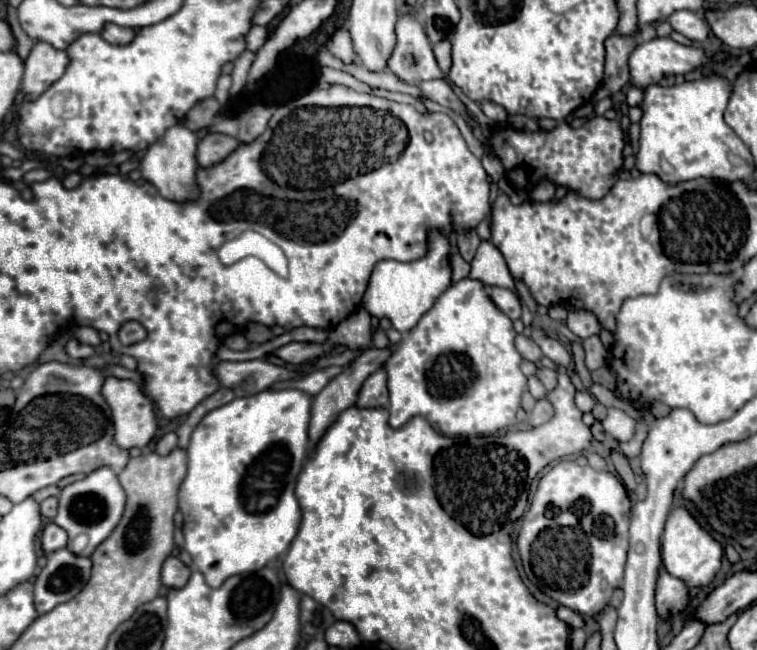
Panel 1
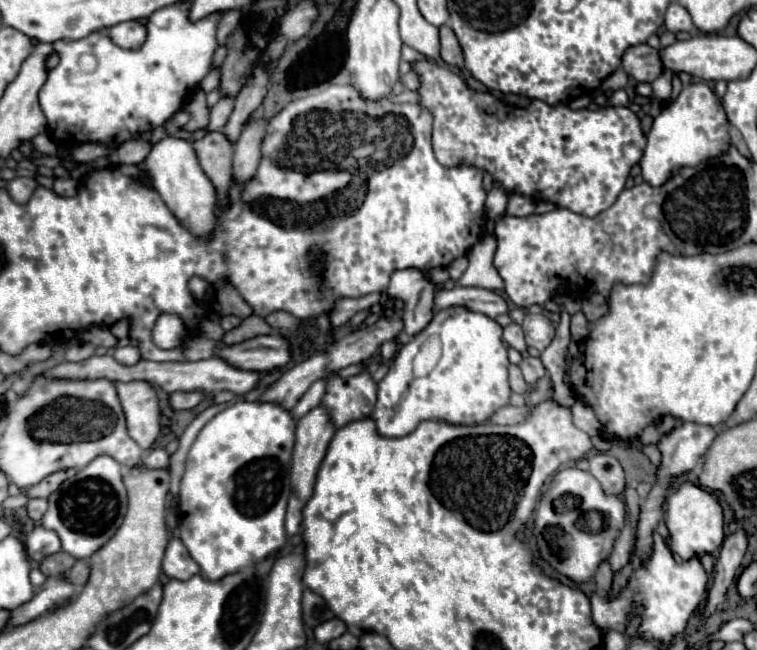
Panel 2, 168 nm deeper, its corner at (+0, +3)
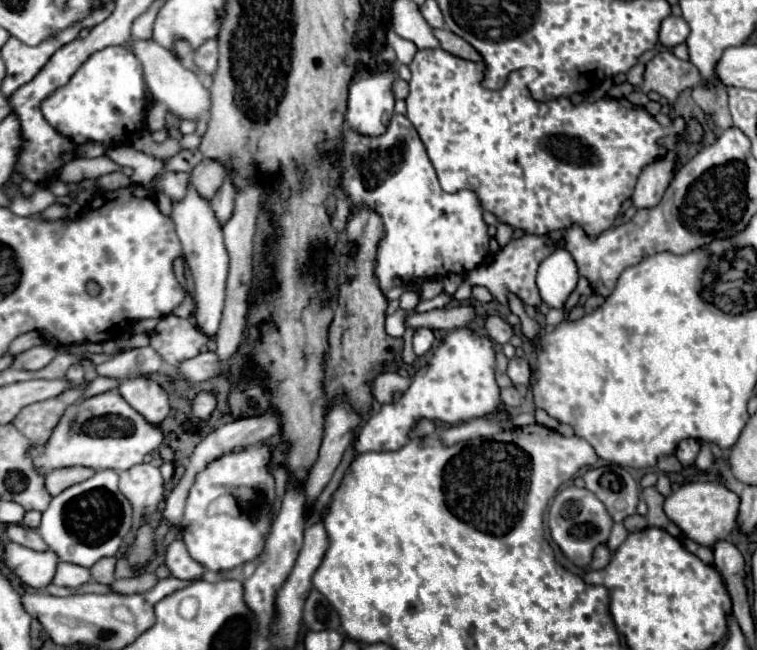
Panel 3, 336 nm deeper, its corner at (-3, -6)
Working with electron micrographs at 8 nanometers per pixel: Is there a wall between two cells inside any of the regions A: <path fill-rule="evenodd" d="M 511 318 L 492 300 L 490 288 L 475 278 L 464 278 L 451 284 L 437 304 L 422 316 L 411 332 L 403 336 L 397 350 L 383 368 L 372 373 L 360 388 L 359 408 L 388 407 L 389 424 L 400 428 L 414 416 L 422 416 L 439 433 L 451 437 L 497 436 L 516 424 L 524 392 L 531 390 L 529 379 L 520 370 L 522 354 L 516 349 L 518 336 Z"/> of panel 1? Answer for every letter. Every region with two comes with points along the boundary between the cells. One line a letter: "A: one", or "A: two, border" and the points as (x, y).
A: two, border (384, 366), (387, 374), (388, 406)

